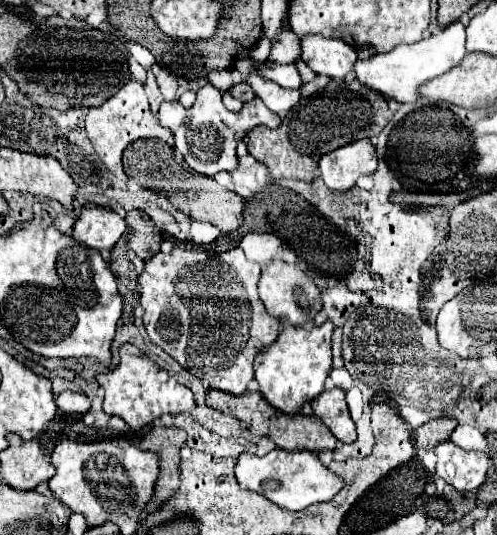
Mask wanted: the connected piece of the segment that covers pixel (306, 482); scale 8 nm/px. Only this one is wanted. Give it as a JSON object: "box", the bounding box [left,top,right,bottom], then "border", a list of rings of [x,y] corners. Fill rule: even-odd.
{"box":[236,450,344,512],"border":[[[272,450],[266,456],[254,456],[254,454],[240,454],[236,462],[236,480],[240,488],[262,494],[276,506],[298,512],[304,510],[316,502],[332,500],[344,486],[344,482],[330,472],[320,460],[318,454],[302,450],[302,452],[288,452],[288,450]]]}

